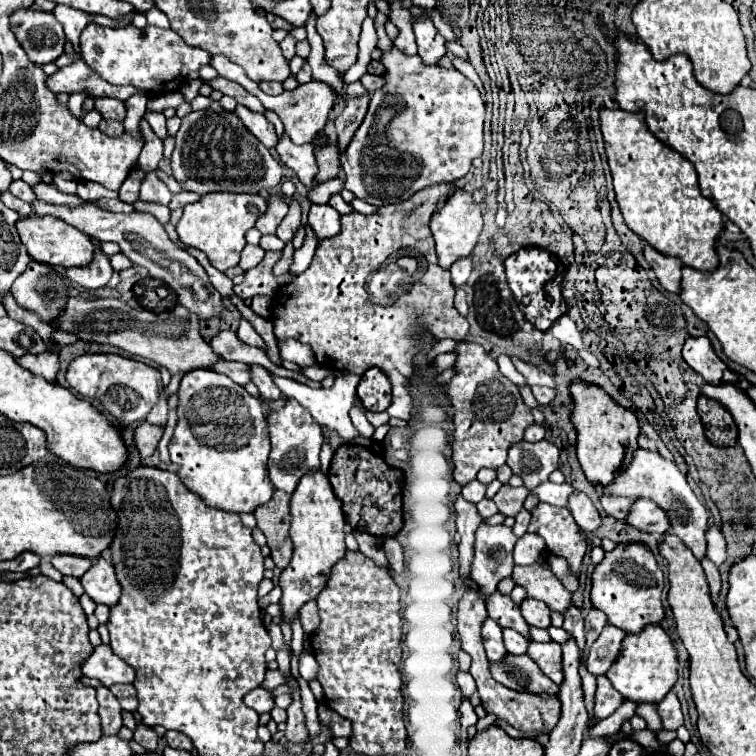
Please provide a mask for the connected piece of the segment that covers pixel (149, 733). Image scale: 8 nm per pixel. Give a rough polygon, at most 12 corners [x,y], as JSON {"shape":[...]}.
{"shape":[[138,726],[134,740],[148,752],[156,752],[158,734]]}

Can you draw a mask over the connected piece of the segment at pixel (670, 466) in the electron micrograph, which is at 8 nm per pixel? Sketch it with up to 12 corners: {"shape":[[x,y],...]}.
{"shape":[[638,448],[598,496],[650,498],[696,558],[708,512],[658,450]]}

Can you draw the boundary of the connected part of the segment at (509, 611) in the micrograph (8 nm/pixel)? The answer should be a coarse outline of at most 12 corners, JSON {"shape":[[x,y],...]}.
{"shape":[[496,590],[486,602],[488,616],[502,628],[528,638],[528,624],[508,594]]}

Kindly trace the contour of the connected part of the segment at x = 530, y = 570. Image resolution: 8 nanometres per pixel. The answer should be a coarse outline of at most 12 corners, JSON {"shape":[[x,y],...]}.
{"shape":[[540,564],[514,566],[530,598],[564,612],[572,594]]}

